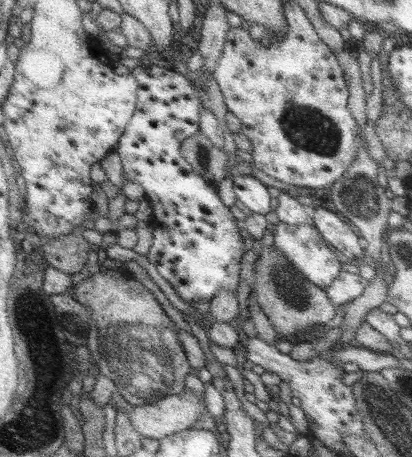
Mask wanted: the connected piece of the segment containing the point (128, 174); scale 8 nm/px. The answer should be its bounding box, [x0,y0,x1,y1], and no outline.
[114,65,245,303]

